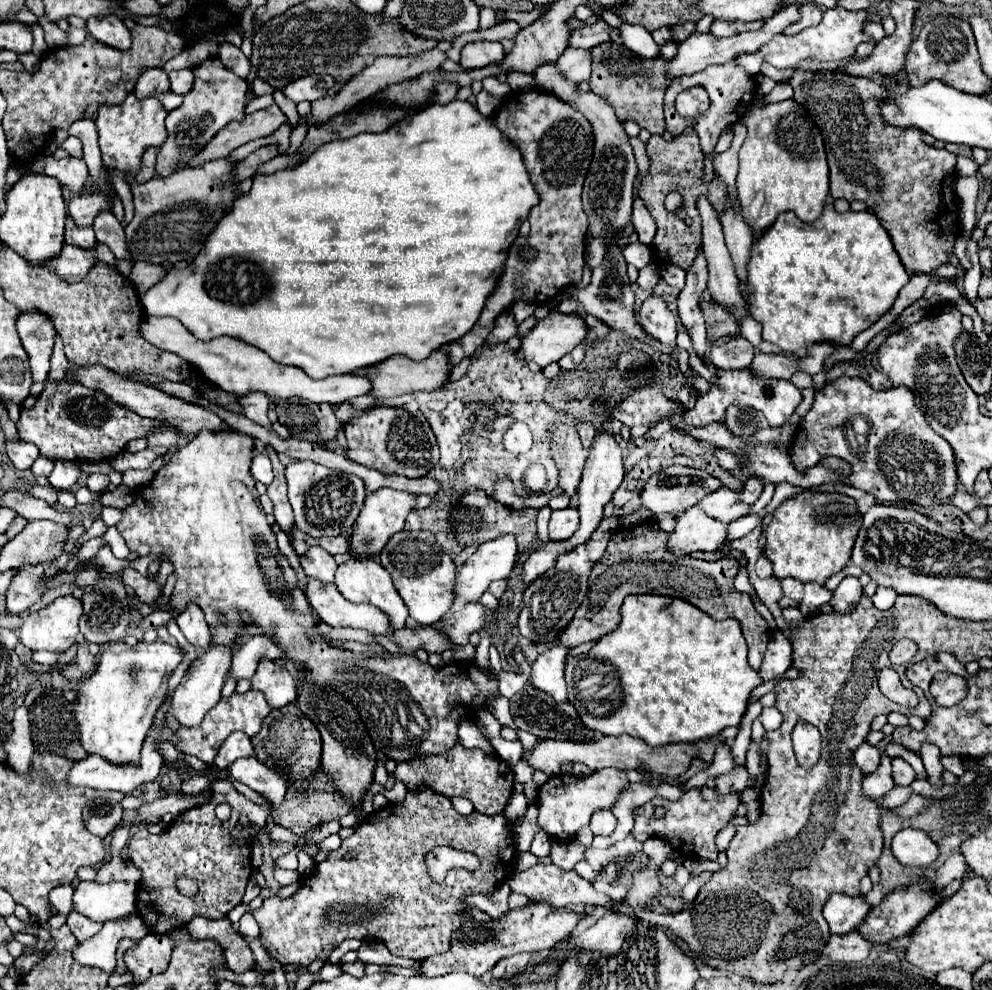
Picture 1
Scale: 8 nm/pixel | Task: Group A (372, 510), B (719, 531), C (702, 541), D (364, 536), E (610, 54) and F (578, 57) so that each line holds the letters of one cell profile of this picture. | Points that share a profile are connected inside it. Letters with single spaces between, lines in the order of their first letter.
A D
B C
E
F

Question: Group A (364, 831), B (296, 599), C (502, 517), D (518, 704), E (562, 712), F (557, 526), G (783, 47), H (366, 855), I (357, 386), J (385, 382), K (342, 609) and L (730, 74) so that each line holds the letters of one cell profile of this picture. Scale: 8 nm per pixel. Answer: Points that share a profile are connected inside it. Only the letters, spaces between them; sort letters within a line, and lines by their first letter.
A H
B
C
D E
F
G
I
J
K
L

